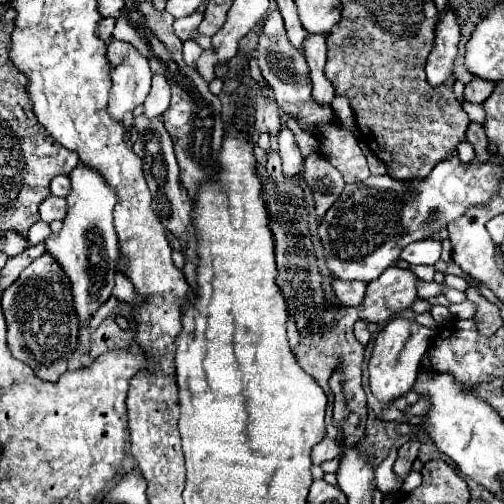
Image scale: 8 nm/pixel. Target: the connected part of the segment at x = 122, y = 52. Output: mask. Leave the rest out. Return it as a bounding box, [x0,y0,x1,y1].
[107,40,131,68]

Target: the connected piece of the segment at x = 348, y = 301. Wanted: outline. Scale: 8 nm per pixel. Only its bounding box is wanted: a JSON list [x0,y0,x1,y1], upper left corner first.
[333,280,367,306]

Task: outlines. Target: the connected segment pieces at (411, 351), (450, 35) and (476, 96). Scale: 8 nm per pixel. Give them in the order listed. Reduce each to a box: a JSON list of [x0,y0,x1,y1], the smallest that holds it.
[[369,318,435,402],[427,10,459,88],[465,76,495,104]]

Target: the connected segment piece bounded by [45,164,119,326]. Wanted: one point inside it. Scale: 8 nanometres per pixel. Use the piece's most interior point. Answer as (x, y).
(87, 247)

